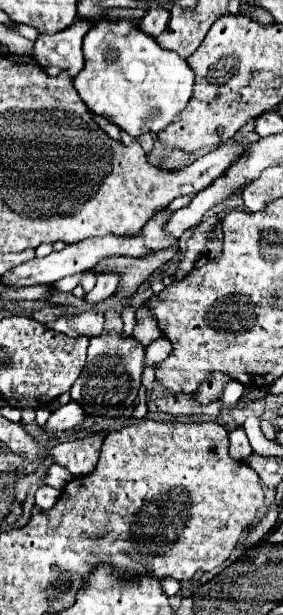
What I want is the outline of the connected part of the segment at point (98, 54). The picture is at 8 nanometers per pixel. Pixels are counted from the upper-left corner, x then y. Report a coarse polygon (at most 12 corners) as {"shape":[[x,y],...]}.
{"shape":[[140,30],[84,36],[84,104],[132,138],[166,128],[194,72]]}

